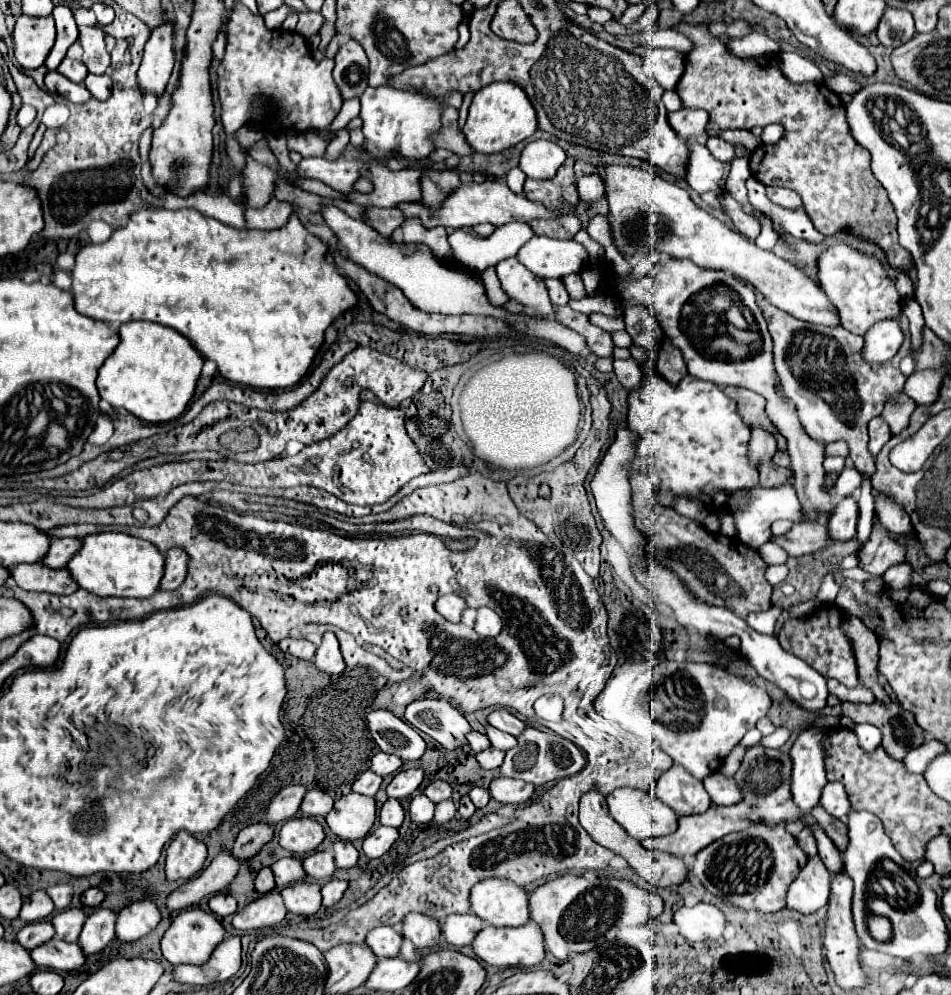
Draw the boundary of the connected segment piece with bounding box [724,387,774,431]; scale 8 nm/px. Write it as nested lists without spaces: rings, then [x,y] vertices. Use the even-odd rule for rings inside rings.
[[[726,387],[724,391],[726,391],[726,395],[730,395],[736,401],[738,413],[742,415],[746,425],[754,427],[754,423],[762,423],[762,427],[766,427],[768,431],[774,431],[770,419],[766,419],[766,411],[764,411],[766,401],[760,395],[748,391],[748,389],[742,389],[742,387]]]

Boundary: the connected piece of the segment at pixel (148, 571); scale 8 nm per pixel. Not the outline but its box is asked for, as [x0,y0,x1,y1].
[66,533,164,597]

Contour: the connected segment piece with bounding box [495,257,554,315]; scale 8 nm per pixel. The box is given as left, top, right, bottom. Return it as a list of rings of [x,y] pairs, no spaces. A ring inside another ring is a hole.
[[[508,257],[495,266],[496,274],[506,295],[518,303],[522,303],[528,311],[536,311],[540,315],[554,313],[544,281],[530,273],[516,257]]]

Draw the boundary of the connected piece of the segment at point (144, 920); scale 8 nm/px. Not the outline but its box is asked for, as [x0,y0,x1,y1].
[116,899,160,943]

